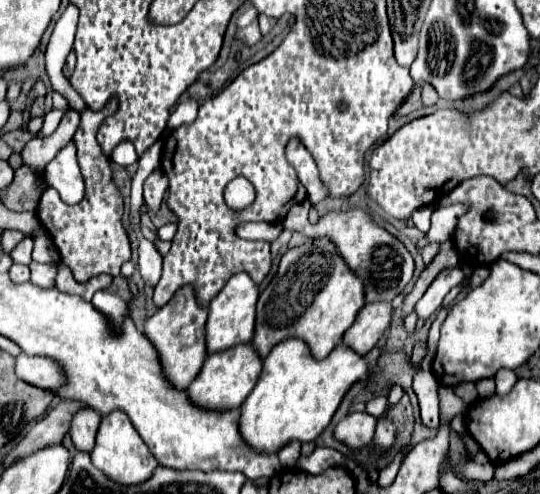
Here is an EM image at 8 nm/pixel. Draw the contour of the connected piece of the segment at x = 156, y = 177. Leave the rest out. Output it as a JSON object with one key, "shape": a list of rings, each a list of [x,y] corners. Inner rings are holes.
{"shape":[[[161,168],[153,170],[143,184],[143,197],[145,204],[153,210],[159,208],[161,200],[168,190],[169,180]]]}

